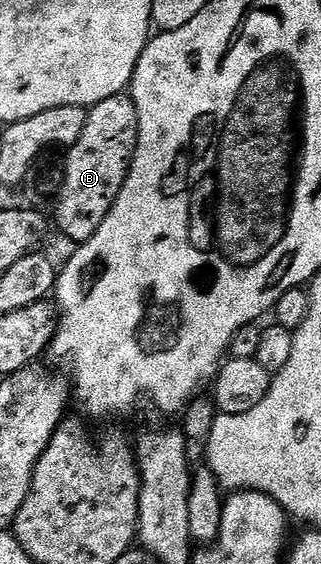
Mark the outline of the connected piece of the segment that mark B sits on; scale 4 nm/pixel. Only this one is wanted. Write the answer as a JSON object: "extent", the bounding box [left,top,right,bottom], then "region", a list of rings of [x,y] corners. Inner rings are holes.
{"extent":[54,96,138,243],"region":[[[131,96],[102,99],[102,103],[88,109],[86,131],[82,131],[82,139],[67,150],[68,158],[62,161],[64,186],[60,200],[54,206],[55,228],[57,225],[75,243],[83,243],[102,227],[102,219],[106,219],[126,183],[137,143],[138,111]]]}

